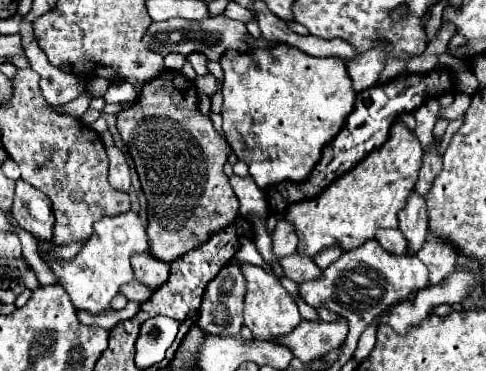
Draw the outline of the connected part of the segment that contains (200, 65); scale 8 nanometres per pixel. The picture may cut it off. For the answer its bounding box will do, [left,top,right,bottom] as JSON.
[188,53,210,77]

